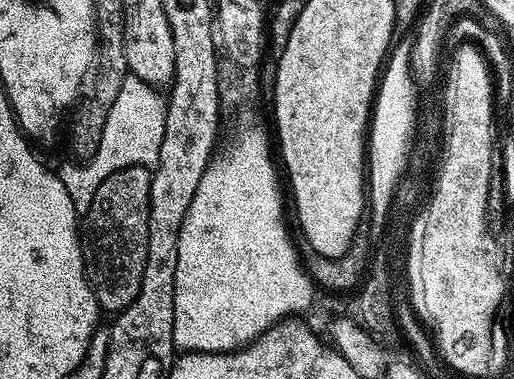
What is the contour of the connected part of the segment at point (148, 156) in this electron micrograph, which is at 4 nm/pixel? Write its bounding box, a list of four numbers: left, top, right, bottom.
[58,75,167,214]

